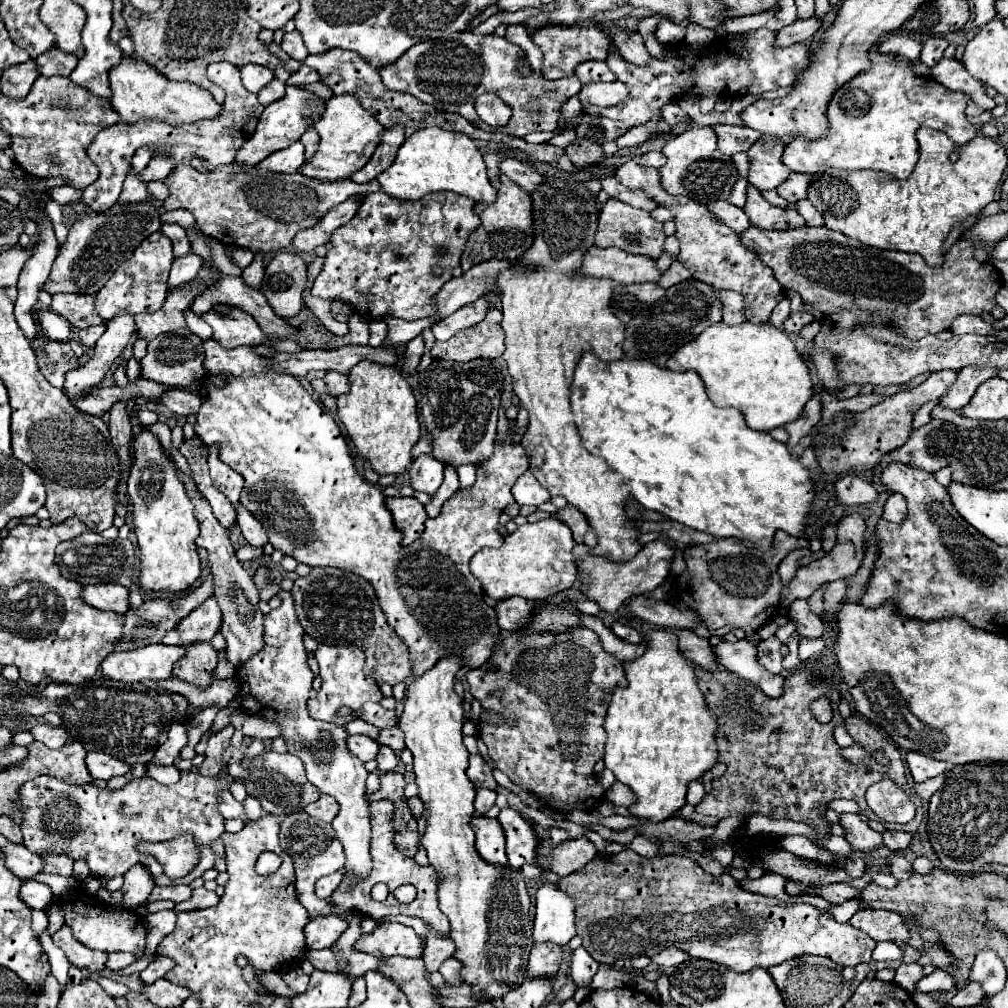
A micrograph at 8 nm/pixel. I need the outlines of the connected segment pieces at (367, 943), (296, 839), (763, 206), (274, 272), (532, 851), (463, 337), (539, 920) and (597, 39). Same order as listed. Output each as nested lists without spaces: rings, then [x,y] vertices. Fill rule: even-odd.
[[[382,924],[372,934],[360,936],[354,948],[376,958],[390,956],[420,958],[424,950],[424,940],[414,932],[414,928],[402,924]]]
[[[300,812],[286,816],[286,820],[280,826],[280,846],[284,852],[288,852],[294,858],[294,868],[296,868],[296,892],[298,892],[298,900],[300,904],[308,910],[310,918],[318,918],[318,916],[330,916],[334,914],[330,904],[326,900],[318,900],[316,892],[314,892],[314,884],[316,880],[320,880],[322,876],[328,876],[332,872],[338,872],[342,868],[344,862],[344,850],[342,844],[338,842],[334,828],[326,826],[326,830],[318,828],[316,824],[308,824],[302,822],[302,818],[298,818]]]
[[[752,184],[748,186],[748,200],[744,206],[746,216],[750,218],[752,226],[762,228],[762,230],[790,230],[790,228],[802,228],[804,218],[798,214],[794,206],[778,208],[768,204],[760,190],[754,188]]]
[[[282,250],[266,266],[260,292],[268,298],[274,312],[282,318],[296,316],[302,306],[302,290],[306,288],[306,262],[300,254]]]
[[[510,808],[502,810],[498,820],[502,822],[506,832],[506,854],[510,866],[522,866],[526,862],[534,864],[540,840],[532,822]]]
[[[490,310],[488,316],[466,330],[460,330],[446,342],[434,342],[430,356],[434,360],[470,362],[474,358],[500,358],[504,354],[504,330],[500,326],[502,314]]]
[[[544,884],[536,892],[536,918],[534,918],[534,942],[552,942],[556,946],[566,946],[576,936],[574,926],[574,900],[562,890],[556,888],[556,884]]]
[[[576,22],[574,26],[566,24],[546,24],[530,34],[532,42],[542,50],[542,74],[548,80],[558,80],[574,74],[574,68],[586,60],[606,60],[610,38],[598,28],[598,22]]]

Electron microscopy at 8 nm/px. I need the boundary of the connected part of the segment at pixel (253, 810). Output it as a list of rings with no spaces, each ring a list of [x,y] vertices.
[[[246,796],[246,800],[244,800],[242,804],[244,804],[244,812],[246,812],[246,816],[248,816],[250,820],[254,820],[254,818],[258,818],[258,816],[264,814],[260,802],[258,802],[256,798],[252,798],[252,796]]]

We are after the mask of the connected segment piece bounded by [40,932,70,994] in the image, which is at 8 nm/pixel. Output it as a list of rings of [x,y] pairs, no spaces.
[[[42,934],[40,938],[40,944],[44,946],[46,954],[48,954],[48,960],[50,960],[50,966],[52,966],[52,974],[54,978],[58,980],[60,984],[60,994],[66,990],[66,982],[68,982],[68,968],[70,968],[70,962],[66,958],[66,954],[62,954],[62,950],[58,946],[54,946],[50,934]]]

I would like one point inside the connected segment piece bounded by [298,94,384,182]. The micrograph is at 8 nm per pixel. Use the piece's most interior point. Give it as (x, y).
(349, 135)

